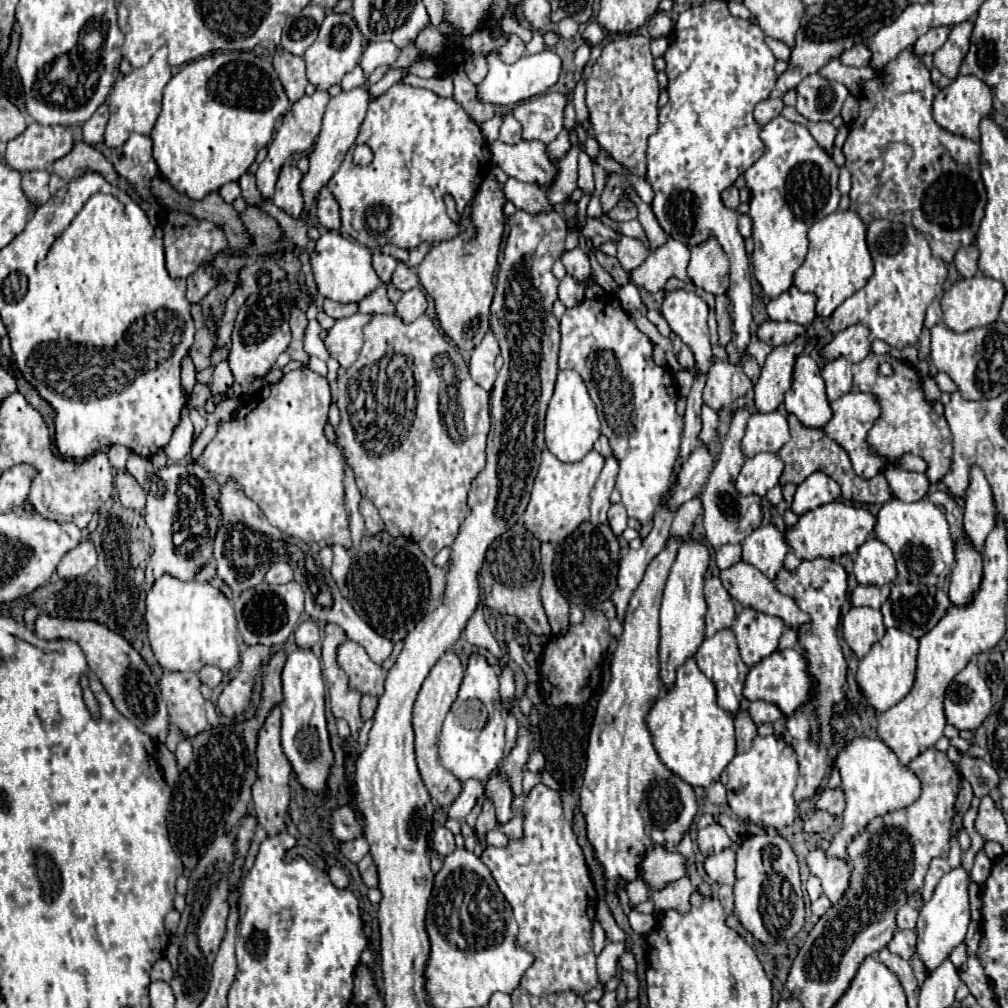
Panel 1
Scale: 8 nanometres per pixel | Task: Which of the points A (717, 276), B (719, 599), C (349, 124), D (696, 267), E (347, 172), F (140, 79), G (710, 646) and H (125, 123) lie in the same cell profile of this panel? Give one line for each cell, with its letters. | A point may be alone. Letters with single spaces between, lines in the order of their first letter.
A D
B
C
E
F H
G

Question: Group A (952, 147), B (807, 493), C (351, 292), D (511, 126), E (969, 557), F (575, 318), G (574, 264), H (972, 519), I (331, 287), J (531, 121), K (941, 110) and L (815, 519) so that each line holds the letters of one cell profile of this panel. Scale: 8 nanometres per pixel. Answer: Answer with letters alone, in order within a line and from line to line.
A
B
C I
D
E
F
G
H
J
K
L

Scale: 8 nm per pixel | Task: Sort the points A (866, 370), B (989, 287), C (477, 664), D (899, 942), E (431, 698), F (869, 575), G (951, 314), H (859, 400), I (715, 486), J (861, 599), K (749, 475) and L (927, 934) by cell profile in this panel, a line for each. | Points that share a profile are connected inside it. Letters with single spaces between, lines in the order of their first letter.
A
B G
C
D
E
F
H
I
J
K
L

